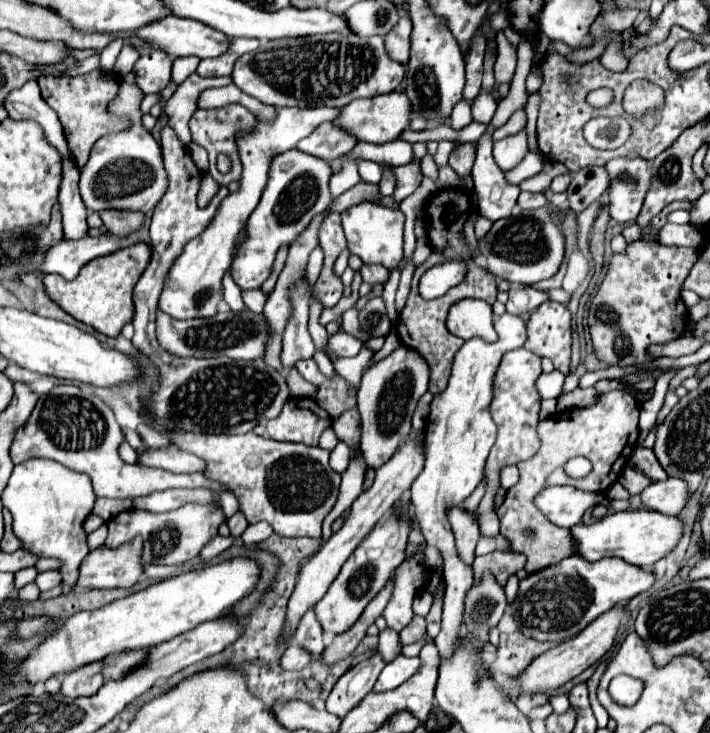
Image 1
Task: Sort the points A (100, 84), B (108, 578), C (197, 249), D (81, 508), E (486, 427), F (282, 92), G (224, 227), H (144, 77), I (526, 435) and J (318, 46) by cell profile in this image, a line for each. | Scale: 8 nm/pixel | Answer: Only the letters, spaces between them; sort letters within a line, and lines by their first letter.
A
B
C G
D
E
F J
H
I

